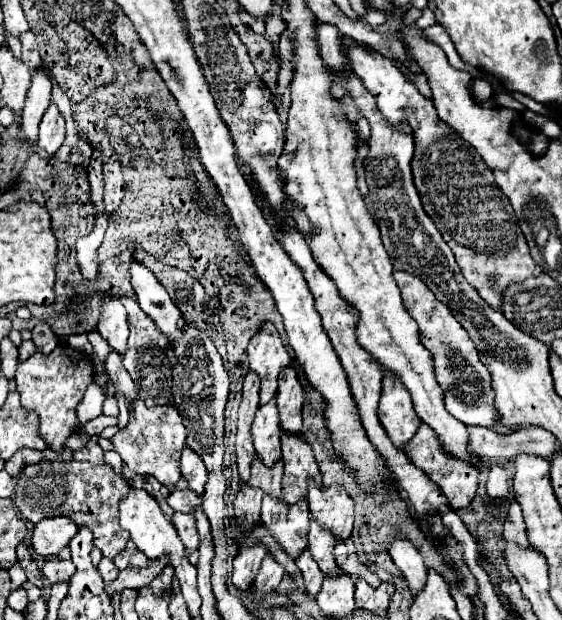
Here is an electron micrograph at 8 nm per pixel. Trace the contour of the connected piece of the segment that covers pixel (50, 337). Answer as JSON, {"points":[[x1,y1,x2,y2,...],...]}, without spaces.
{"points":[[43,322,33,328,33,338,31,340,35,342,37,350,43,352,43,354,49,354,57,346,57,336,49,328,49,324,43,324]]}

